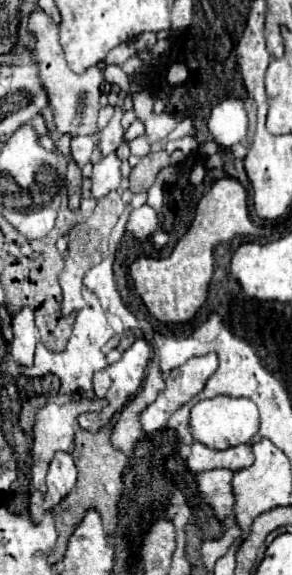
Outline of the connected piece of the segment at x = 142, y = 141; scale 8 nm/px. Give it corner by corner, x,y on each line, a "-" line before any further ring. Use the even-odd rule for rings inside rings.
137,137
133,141
129,141
129,149
131,149
131,155
137,155
137,157
143,157
151,151
151,143
147,137

